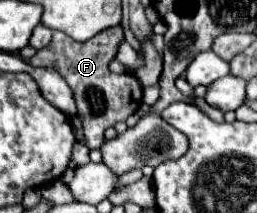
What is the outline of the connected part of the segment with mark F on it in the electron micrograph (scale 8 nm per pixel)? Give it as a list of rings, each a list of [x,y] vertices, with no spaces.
[[[119,25],[99,31],[93,39],[85,43],[77,43],[69,35],[61,31],[53,31],[51,43],[39,49],[29,59],[31,67],[55,69],[73,89],[77,103],[77,117],[83,123],[83,133],[89,149],[101,147],[105,141],[103,131],[107,127],[113,127],[117,122],[125,121],[141,105],[141,83],[133,75],[113,75],[107,67],[109,61],[115,57],[121,39],[123,39],[123,29]]]

